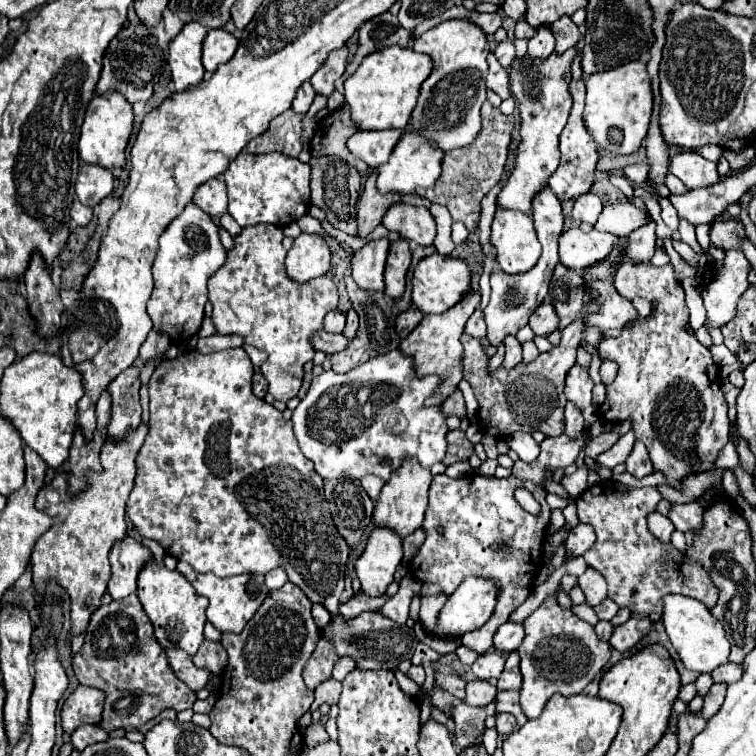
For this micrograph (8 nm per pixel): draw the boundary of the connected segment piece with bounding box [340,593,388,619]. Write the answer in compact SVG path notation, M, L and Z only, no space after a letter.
M358 593L358 595L354 595L350 601L346 601L346 603L340 605L340 613L342 613L346 619L354 619L354 617L358 617L362 611L381 607L387 600L388 596L386 597L386 595L368 597L368 595L364 595L364 593Z

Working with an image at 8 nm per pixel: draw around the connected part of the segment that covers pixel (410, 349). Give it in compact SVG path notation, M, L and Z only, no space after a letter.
M466 293L466 297L454 305L450 311L442 313L442 315L424 315L422 323L406 337L400 341L400 351L412 359L416 375L418 377L426 377L426 375L438 375L442 379L442 387L438 387L438 395L434 395L434 399L430 399L430 403L438 403L438 399L450 397L458 383L462 381L462 343L460 343L460 335L464 333L464 325L468 321L468 317L474 313L474 309L480 305L480 295L476 293Z

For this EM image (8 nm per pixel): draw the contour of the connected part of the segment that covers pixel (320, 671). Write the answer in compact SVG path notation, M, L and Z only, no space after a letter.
M322 637L318 641L318 647L314 649L314 655L310 655L304 671L302 671L302 679L306 683L308 689L314 689L318 683L326 681L332 675L332 667L338 661L334 643L328 637Z

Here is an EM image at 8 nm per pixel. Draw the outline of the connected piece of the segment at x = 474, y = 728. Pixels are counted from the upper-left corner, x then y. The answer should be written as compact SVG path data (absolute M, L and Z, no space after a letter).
M460 703L452 709L452 719L456 723L456 733L454 733L454 743L458 747L468 747L472 745L478 735L484 731L484 719L488 715L496 715L496 703L488 703L484 707L472 707L468 703Z

